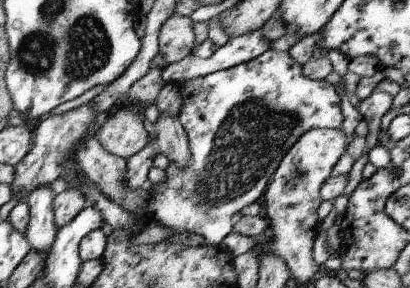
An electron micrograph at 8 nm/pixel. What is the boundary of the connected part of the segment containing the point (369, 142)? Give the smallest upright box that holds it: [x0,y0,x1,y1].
[359,88,394,151]

